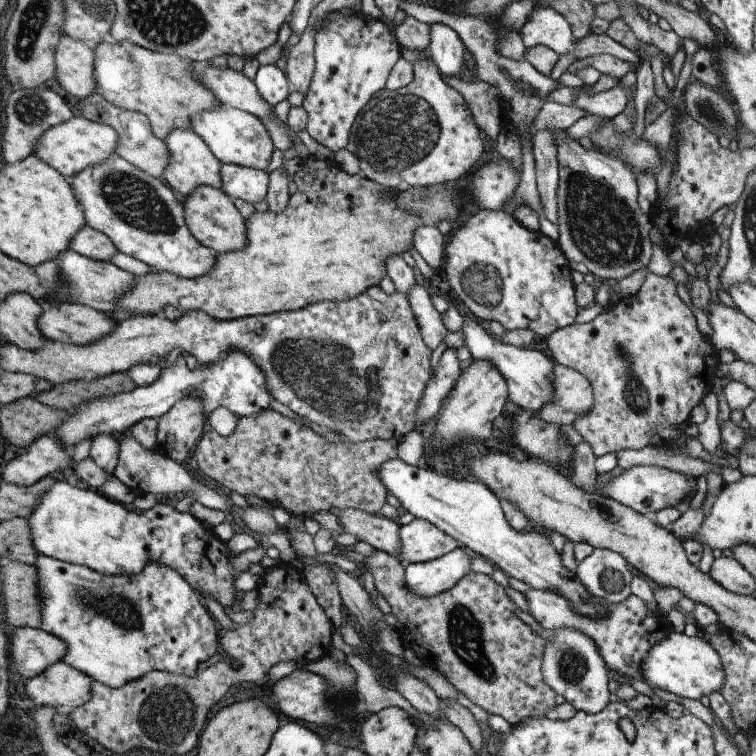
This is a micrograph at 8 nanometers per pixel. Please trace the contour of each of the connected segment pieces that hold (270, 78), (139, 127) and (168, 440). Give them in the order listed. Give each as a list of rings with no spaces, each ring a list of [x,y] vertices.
[[[260,65],[253,81],[262,100],[266,100],[271,107],[288,99],[291,93],[286,73],[276,65]]]
[[[98,93],[88,96],[88,98],[83,98],[78,106],[80,106],[82,114],[88,120],[108,124],[116,130],[116,134],[118,134],[116,154],[119,157],[128,160],[128,162],[131,162],[146,174],[154,176],[154,178],[163,178],[164,168],[168,166],[168,160],[170,160],[170,152],[168,152],[168,146],[166,146],[165,142],[154,134],[150,126],[150,120],[144,114],[138,111],[118,108]]]
[[[198,394],[180,398],[158,419],[156,452],[184,464],[208,427],[208,417]]]

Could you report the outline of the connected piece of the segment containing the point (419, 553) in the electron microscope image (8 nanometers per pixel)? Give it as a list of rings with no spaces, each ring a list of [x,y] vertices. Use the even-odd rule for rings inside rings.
[[[424,519],[400,527],[398,560],[404,565],[430,562],[458,548],[459,542]]]

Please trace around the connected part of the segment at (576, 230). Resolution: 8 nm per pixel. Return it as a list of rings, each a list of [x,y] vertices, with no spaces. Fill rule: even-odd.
[[[551,130],[558,146],[559,185],[557,190],[558,228],[562,252],[569,262],[582,262],[593,275],[614,283],[629,274],[647,268],[651,259],[652,245],[648,233],[653,224],[651,215],[645,214],[638,205],[638,184],[632,168],[601,151],[583,148],[576,140],[568,138],[566,130]]]

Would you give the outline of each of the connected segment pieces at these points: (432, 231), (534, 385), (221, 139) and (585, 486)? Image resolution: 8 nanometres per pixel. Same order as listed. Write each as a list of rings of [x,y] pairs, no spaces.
[[[420,226],[414,230],[414,248],[432,269],[438,269],[445,262],[446,237],[436,226]]]
[[[464,317],[461,330],[464,334],[464,346],[470,350],[471,357],[476,361],[486,360],[486,362],[490,362],[504,376],[510,401],[521,409],[529,409],[534,412],[540,412],[544,406],[548,406],[548,402],[554,396],[552,372],[554,372],[555,362],[552,358],[538,350],[502,344],[499,339],[494,338],[494,335],[490,336],[481,324],[469,317]]]
[[[222,105],[200,114],[192,114],[190,128],[203,138],[212,154],[224,164],[265,171],[275,150],[270,134],[258,116],[229,106]]]
[[[580,442],[575,447],[574,468],[569,473],[571,482],[584,492],[596,493],[596,456],[588,442]]]

